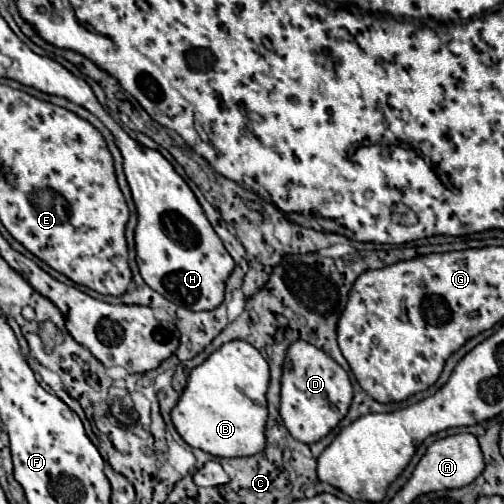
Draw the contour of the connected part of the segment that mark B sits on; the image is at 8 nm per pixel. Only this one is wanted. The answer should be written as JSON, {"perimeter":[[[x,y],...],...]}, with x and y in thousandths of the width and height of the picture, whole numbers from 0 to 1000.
{"perimeter":[[[444,681],[397,728],[381,732],[373,764],[337,819],[341,839],[377,887],[401,891],[425,907],[508,903],[524,891],[532,756],[532,720],[496,681]]]}

